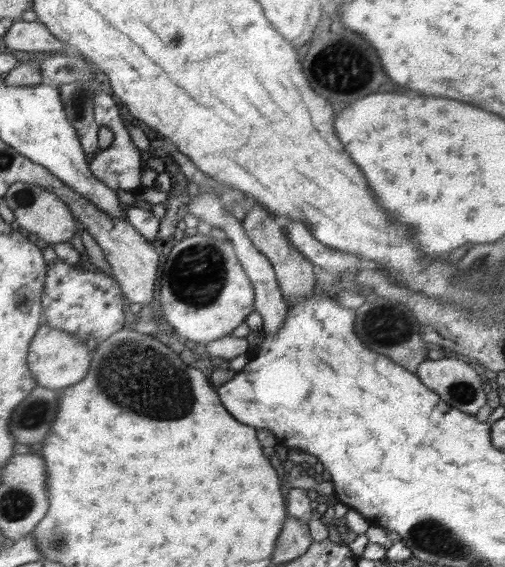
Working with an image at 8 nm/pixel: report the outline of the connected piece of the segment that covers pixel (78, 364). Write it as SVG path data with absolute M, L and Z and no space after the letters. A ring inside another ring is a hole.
M41 322L38 338L34 338L34 346L30 346L30 370L34 370L38 385L49 389L77 385L92 368L92 362L93 356L78 334L68 334L66 330L56 330L48 322Z

